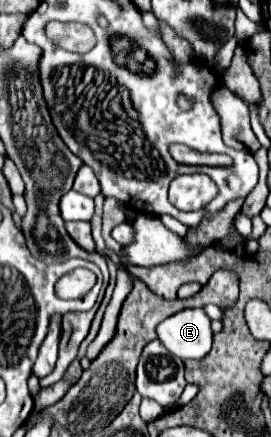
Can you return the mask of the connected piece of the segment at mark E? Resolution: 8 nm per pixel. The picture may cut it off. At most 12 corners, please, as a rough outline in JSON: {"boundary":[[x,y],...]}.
{"boundary":[[184,309],[158,325],[158,339],[180,359],[212,347],[210,317]]}

